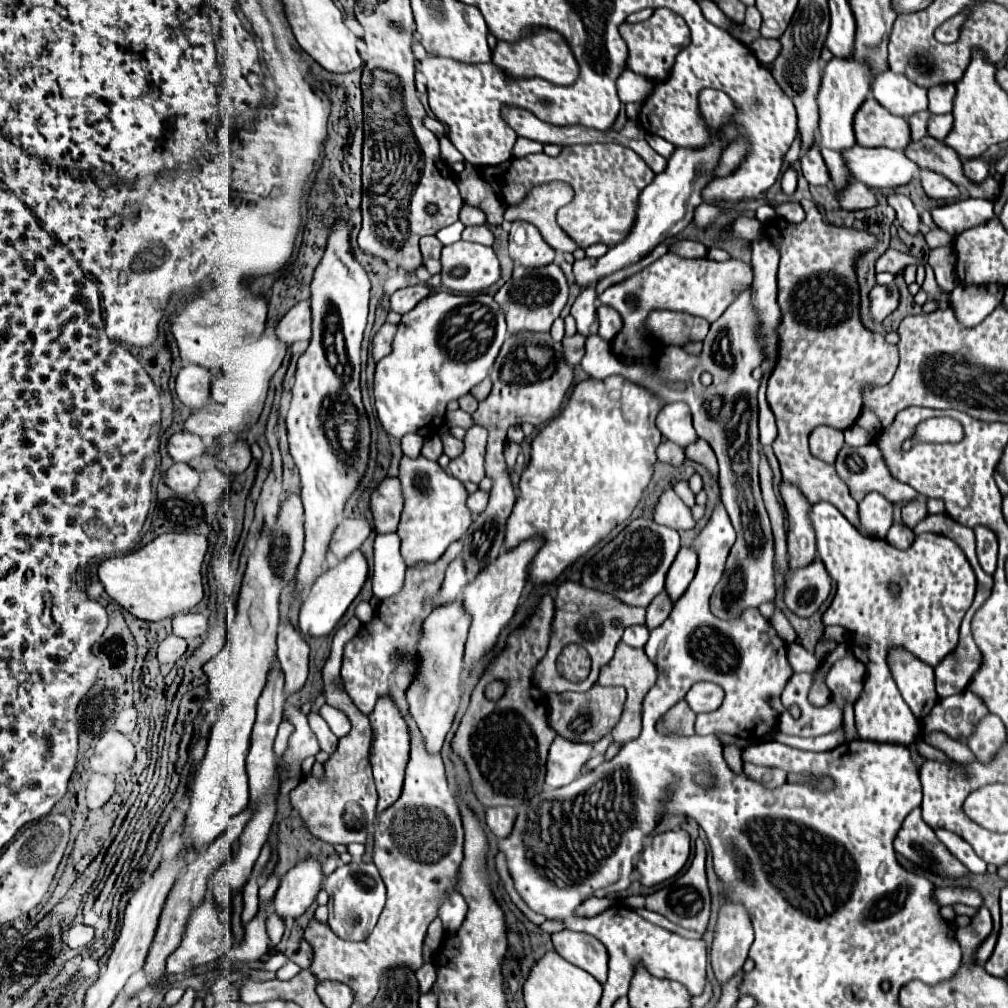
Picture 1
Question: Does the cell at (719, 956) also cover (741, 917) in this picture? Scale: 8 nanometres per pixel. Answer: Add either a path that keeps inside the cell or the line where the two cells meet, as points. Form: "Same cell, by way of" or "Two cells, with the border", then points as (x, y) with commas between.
Same cell, by way of (731, 936)

